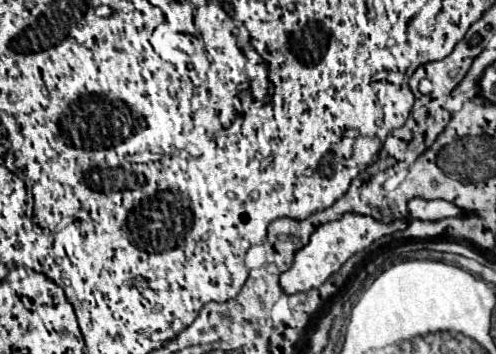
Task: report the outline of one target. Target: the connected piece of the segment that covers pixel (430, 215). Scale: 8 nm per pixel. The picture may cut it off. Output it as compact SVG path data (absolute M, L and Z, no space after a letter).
M412 199L408 203L410 217L414 219L426 219L426 221L438 221L442 217L458 217L460 209L446 201L426 201L426 199Z

